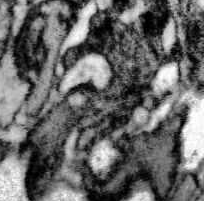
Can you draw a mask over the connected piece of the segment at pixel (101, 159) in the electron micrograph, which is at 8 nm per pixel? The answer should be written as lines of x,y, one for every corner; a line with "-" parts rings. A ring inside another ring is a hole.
97,138
97,140
93,140
93,144
89,148
87,166
99,182
105,182
105,180
109,180
111,172
117,168
117,164
121,160
123,160
123,152
117,146
117,142
113,142
111,138

